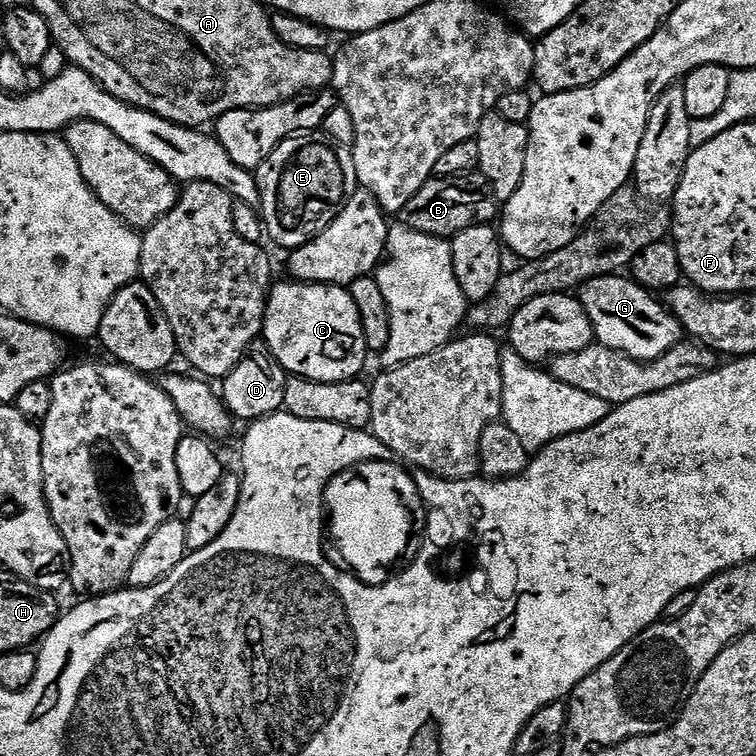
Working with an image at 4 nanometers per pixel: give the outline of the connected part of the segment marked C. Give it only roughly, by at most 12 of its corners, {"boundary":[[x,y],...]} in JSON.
{"boundary":[[277,283],[262,333],[285,372],[357,379],[369,351],[347,287]]}

